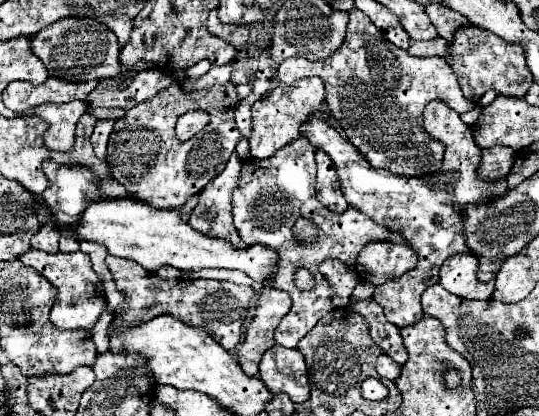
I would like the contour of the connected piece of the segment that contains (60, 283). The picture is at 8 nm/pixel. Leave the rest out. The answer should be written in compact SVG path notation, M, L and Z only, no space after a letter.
M30 249L28 253L20 255L18 259L24 265L34 267L40 275L44 275L58 289L56 303L50 311L50 321L58 329L86 329L86 331L90 331L94 327L98 315L106 307L106 297L104 297L102 285L98 285L98 277L92 269L92 263L90 263L88 255L84 255L82 251L50 255L50 253L44 253L44 251Z

